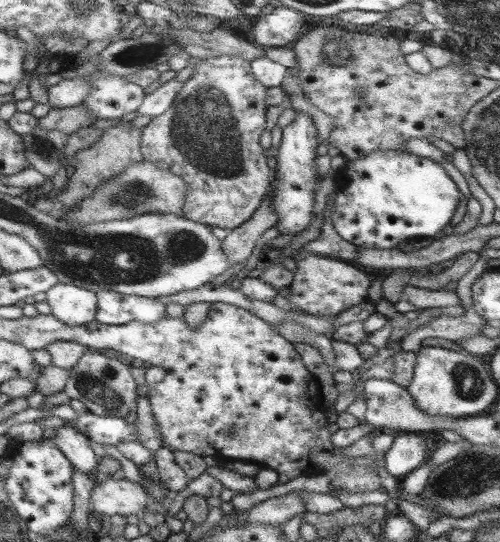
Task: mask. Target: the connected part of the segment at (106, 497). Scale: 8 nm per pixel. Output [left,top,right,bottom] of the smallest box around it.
[90,477,149,516]

